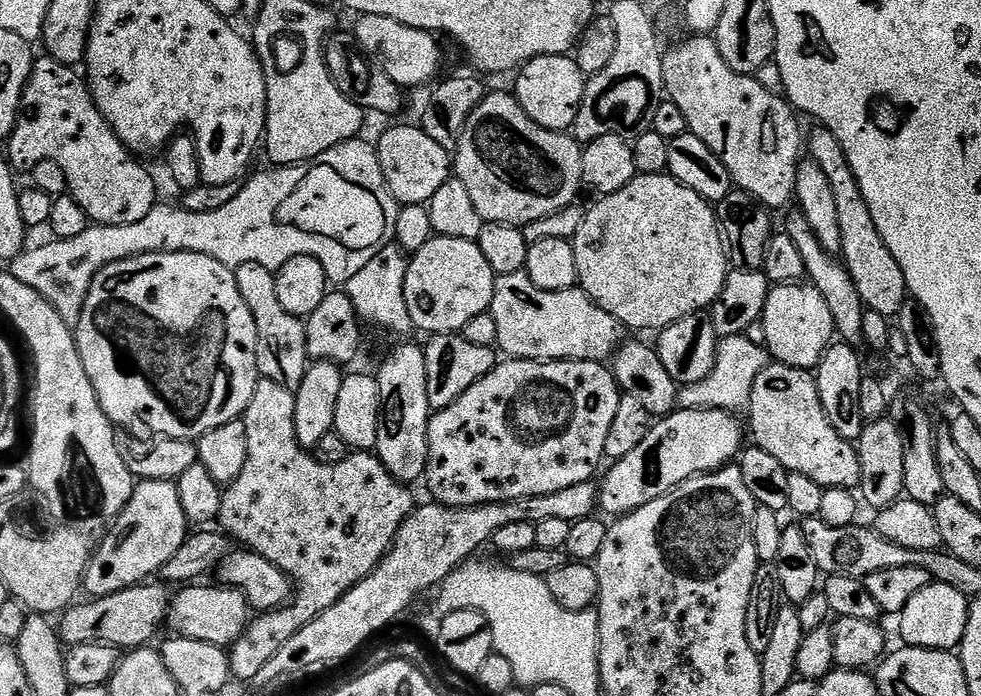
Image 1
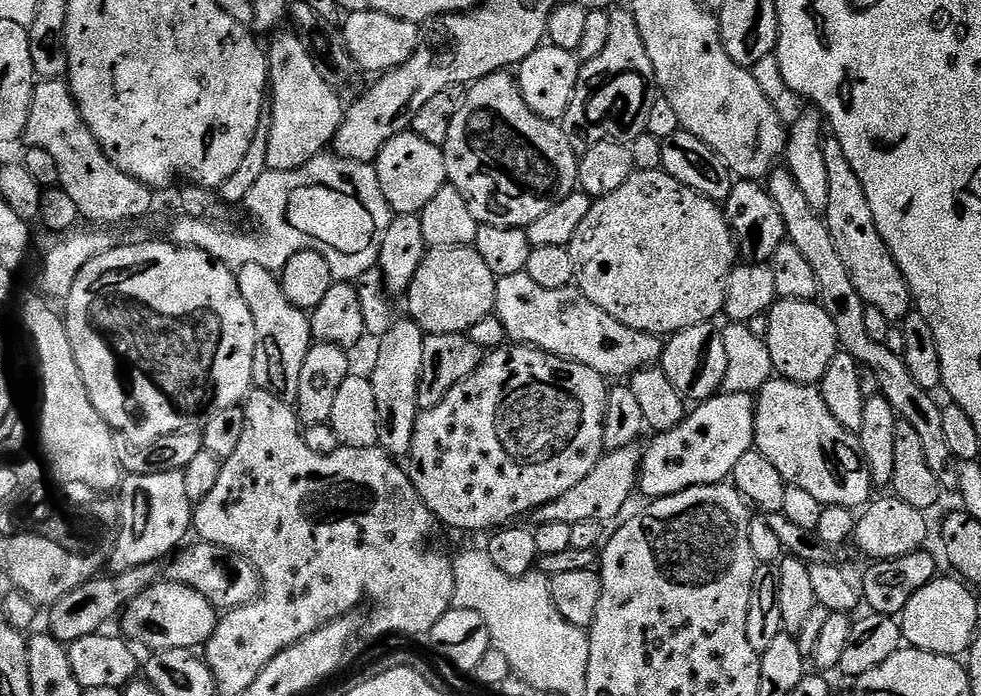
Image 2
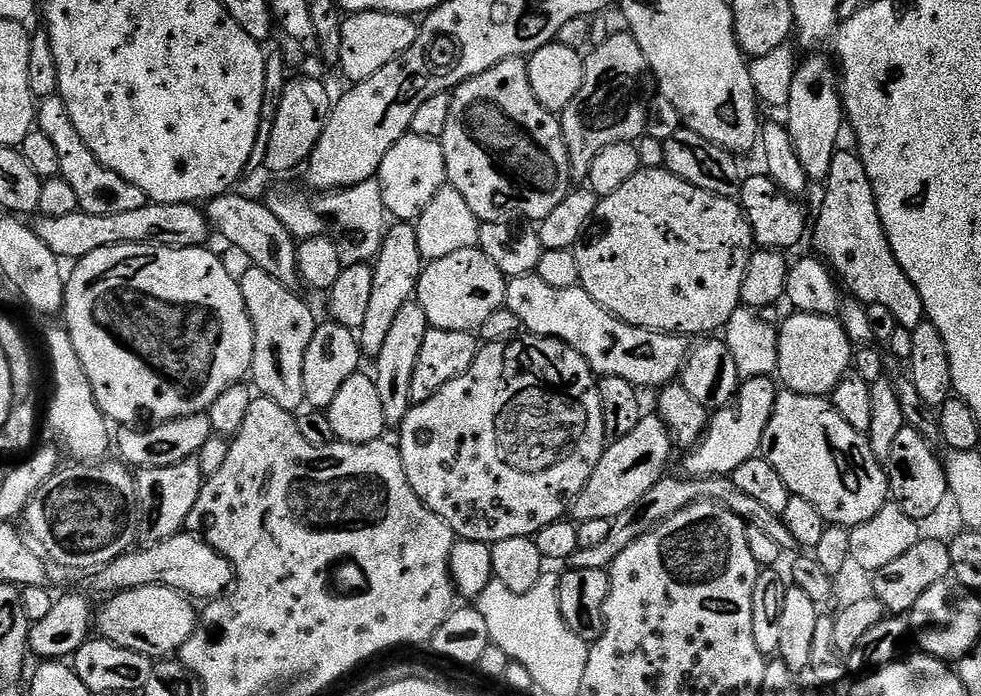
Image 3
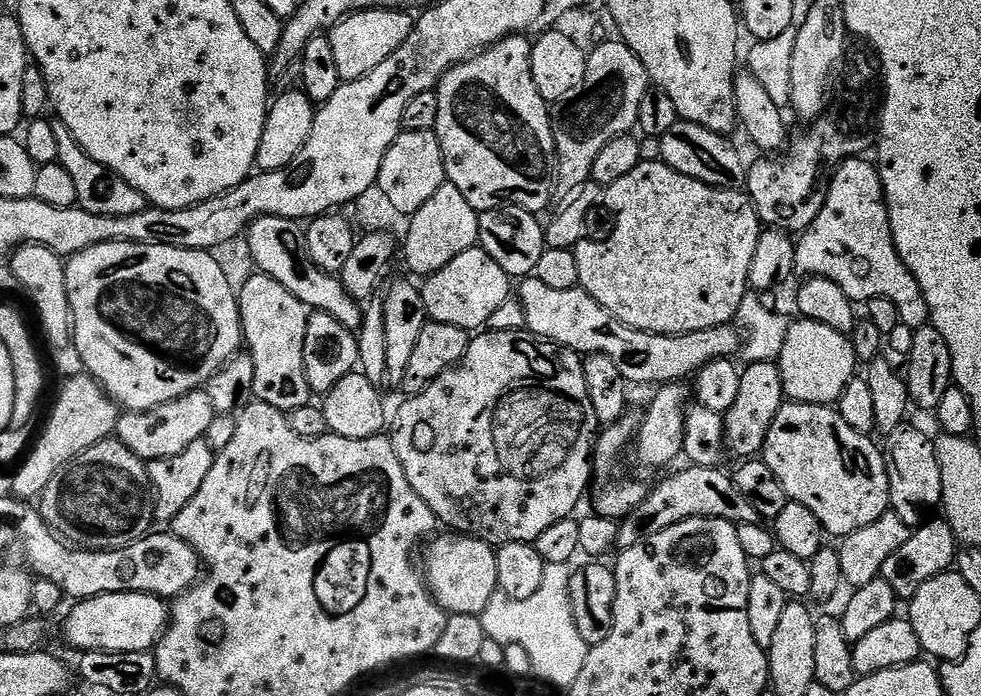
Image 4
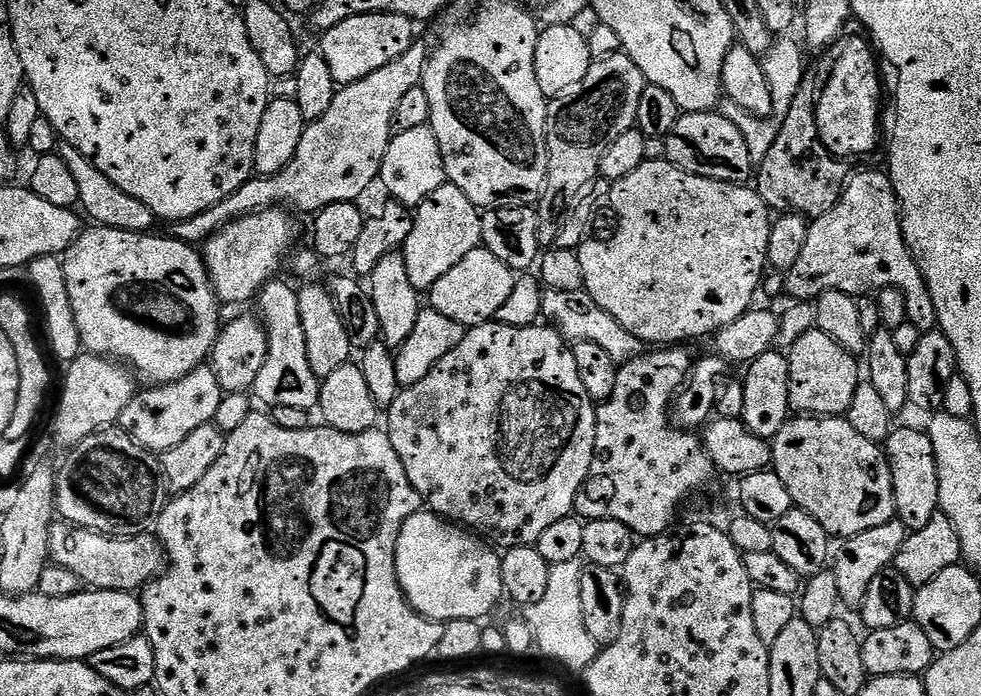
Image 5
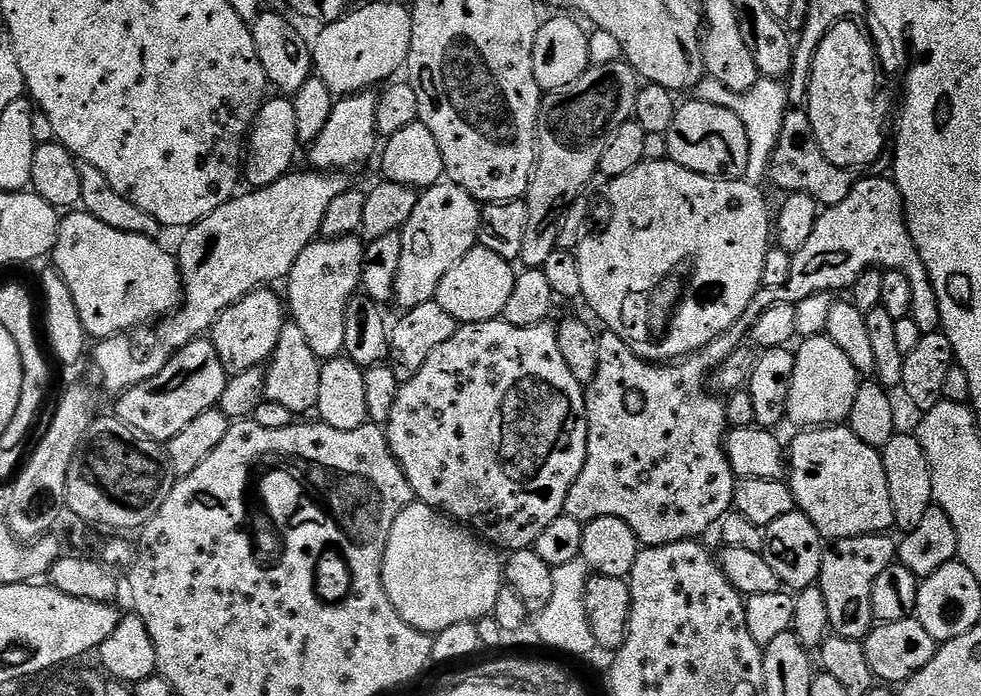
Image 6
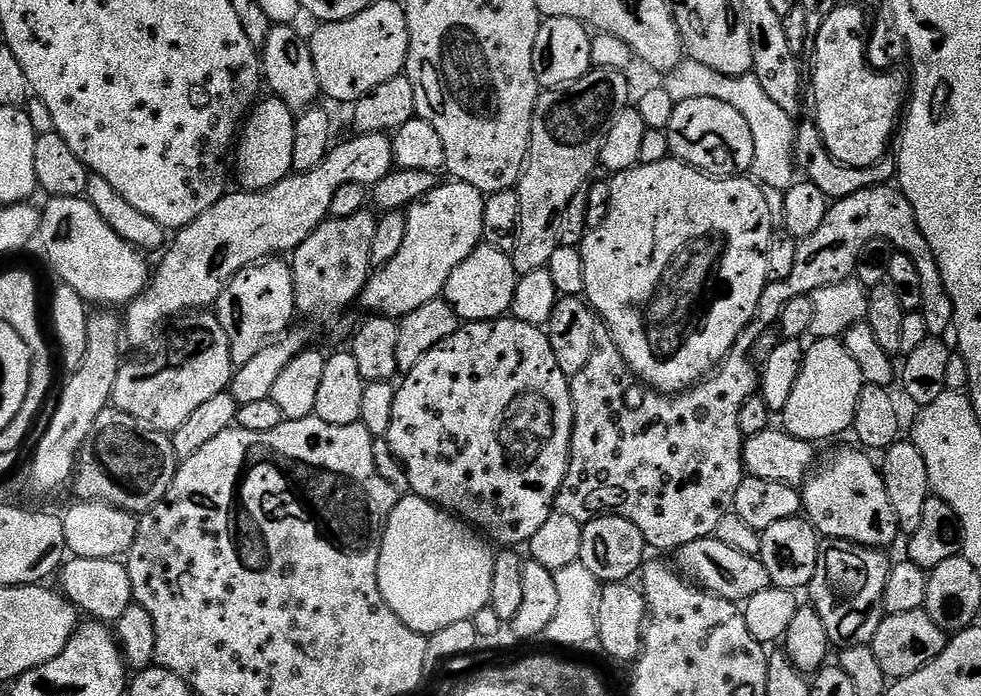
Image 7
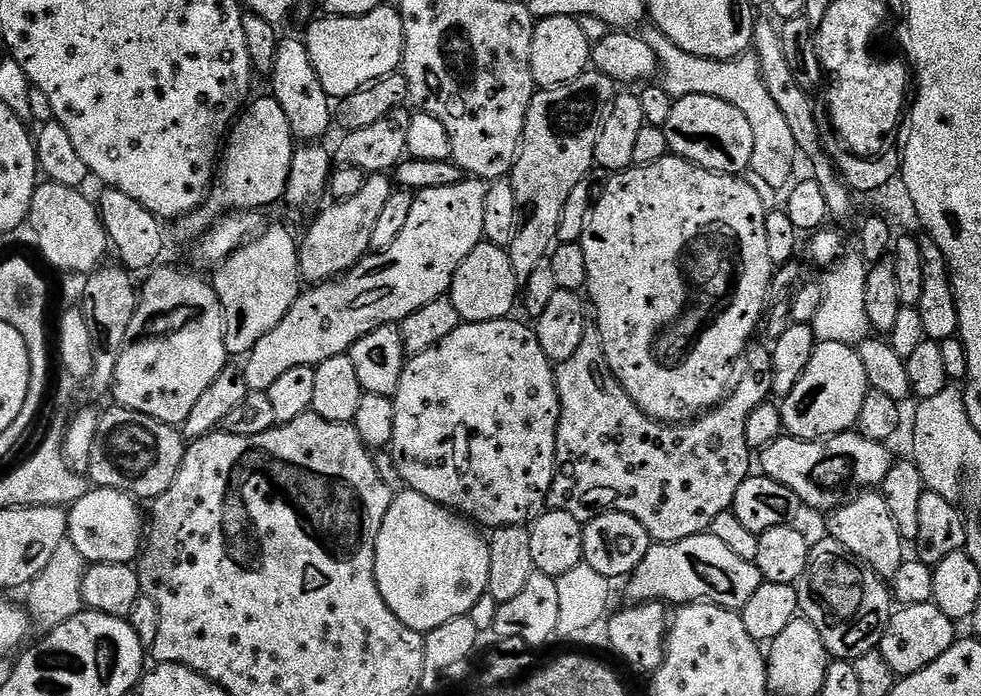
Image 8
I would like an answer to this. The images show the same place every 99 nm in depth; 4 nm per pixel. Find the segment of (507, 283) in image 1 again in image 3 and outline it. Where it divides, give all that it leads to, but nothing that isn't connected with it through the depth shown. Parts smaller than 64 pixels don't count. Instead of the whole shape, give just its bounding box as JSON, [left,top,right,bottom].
[506,274,690,390]

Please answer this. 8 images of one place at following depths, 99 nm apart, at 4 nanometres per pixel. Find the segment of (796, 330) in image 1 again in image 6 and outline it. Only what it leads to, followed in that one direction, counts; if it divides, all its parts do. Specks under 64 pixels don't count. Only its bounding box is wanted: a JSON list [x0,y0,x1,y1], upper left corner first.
[788,334,862,430]

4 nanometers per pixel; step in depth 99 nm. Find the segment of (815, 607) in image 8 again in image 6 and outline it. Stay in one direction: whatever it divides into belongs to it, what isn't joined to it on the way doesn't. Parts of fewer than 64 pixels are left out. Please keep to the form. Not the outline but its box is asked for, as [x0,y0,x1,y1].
[818,534,898,641]

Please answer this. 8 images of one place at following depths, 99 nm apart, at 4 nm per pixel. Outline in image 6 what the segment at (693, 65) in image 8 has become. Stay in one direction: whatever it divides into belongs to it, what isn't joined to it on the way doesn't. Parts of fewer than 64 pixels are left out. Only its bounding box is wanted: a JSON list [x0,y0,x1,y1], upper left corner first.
[703,78,788,186]

